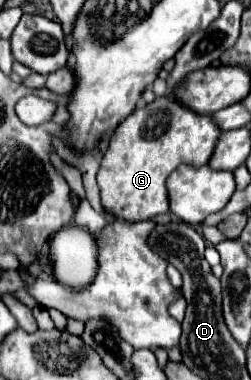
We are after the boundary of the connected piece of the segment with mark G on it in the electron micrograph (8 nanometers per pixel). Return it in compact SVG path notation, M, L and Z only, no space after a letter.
M169 96L157 98L155 102L147 104L145 108L137 108L129 118L125 118L117 130L111 134L109 148L103 154L101 168L97 174L97 184L101 190L101 206L105 212L109 212L115 218L123 218L125 222L141 222L149 220L153 216L169 212L169 200L167 200L167 188L165 180L167 176L179 166L179 164L189 164L189 166L205 166L215 150L217 138L221 130L213 126L211 116L199 116L187 108L183 108L179 102L175 102Z

